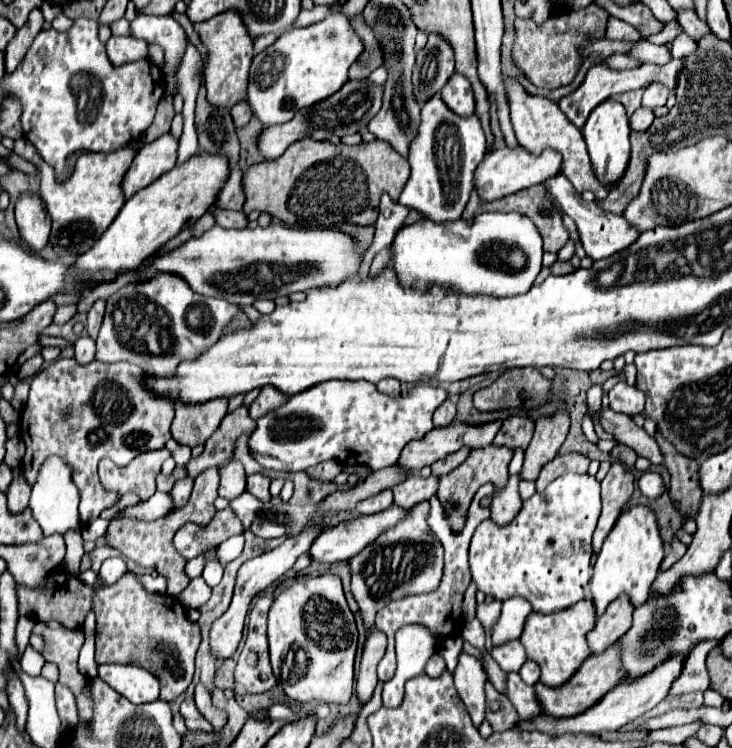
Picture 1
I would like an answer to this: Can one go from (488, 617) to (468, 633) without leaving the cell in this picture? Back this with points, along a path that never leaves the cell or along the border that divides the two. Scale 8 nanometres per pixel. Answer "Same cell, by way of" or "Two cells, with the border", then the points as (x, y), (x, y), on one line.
Two cells, with the border (477, 618), (482, 622), (482, 625), (484, 626), (486, 632), (486, 642), (484, 651)

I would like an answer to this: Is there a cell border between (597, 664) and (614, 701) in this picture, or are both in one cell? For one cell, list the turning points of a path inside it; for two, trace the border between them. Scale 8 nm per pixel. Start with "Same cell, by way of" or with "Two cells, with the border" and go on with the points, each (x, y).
Two cells, with the border (562, 718), (575, 717), (587, 711), (587, 708), (594, 707), (596, 703), (599, 703), (599, 700), (603, 699), (607, 692), (614, 690), (623, 682)

